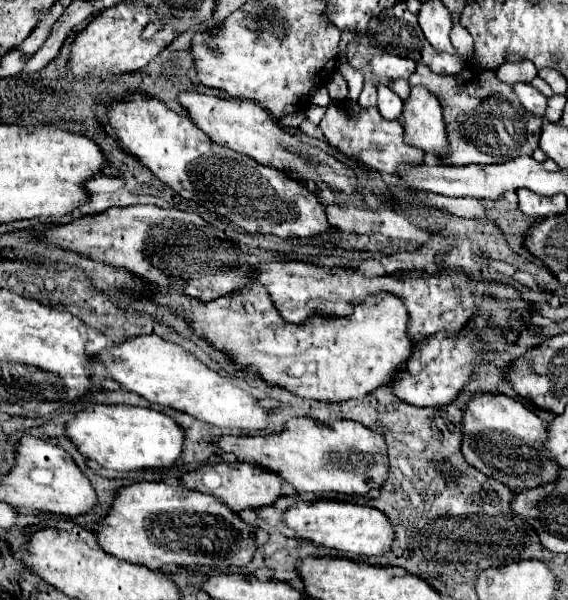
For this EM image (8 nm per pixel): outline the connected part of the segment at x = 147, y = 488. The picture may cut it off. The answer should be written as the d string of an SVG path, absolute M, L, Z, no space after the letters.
M137 482L117 488L117 494L107 516L99 522L99 528L95 530L95 538L107 554L131 564L143 564L151 570L159 570L163 564L175 564L175 566L211 566L225 572L225 568L233 564L245 566L257 548L255 536L249 532L249 524L245 524L221 500L211 498L209 494L197 490L187 490L181 484L167 486L161 482L159 484Z

